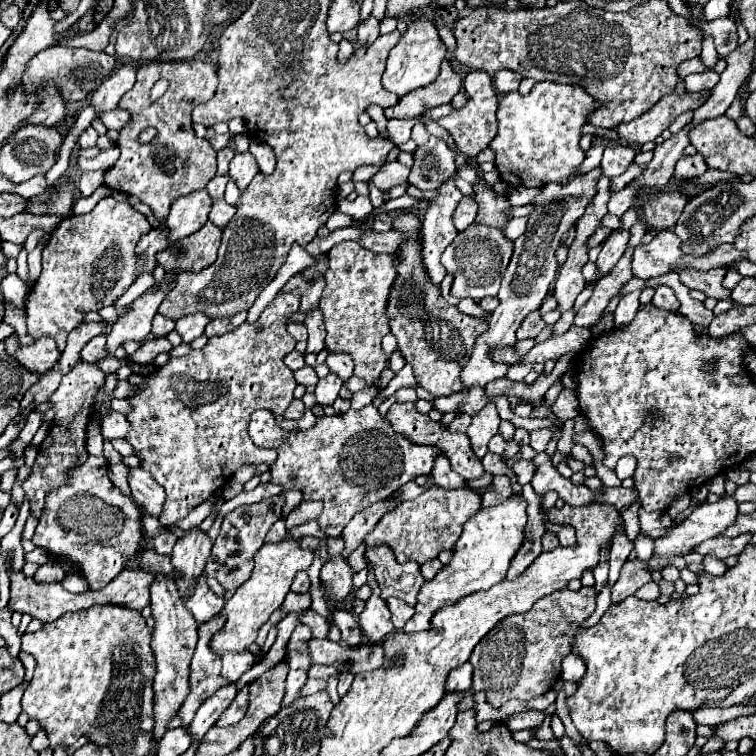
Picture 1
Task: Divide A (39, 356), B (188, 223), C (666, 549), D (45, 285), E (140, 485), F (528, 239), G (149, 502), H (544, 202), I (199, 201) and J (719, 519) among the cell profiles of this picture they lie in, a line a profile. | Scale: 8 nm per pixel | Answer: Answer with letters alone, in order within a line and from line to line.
A
B I
C J
D
E G
F H

